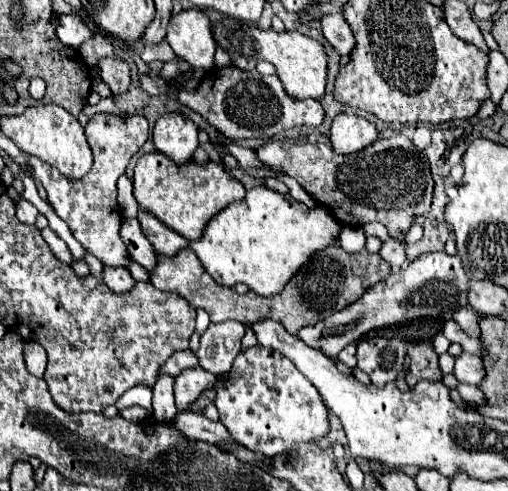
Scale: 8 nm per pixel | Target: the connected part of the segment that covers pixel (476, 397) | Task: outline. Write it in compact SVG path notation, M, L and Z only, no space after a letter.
M459 383L459 389L457 389L457 391L459 391L459 395L461 395L465 401L469 401L469 403L475 405L475 407L483 407L483 405L487 403L483 391L477 389L477 387L471 387L471 385L463 385L463 383Z

